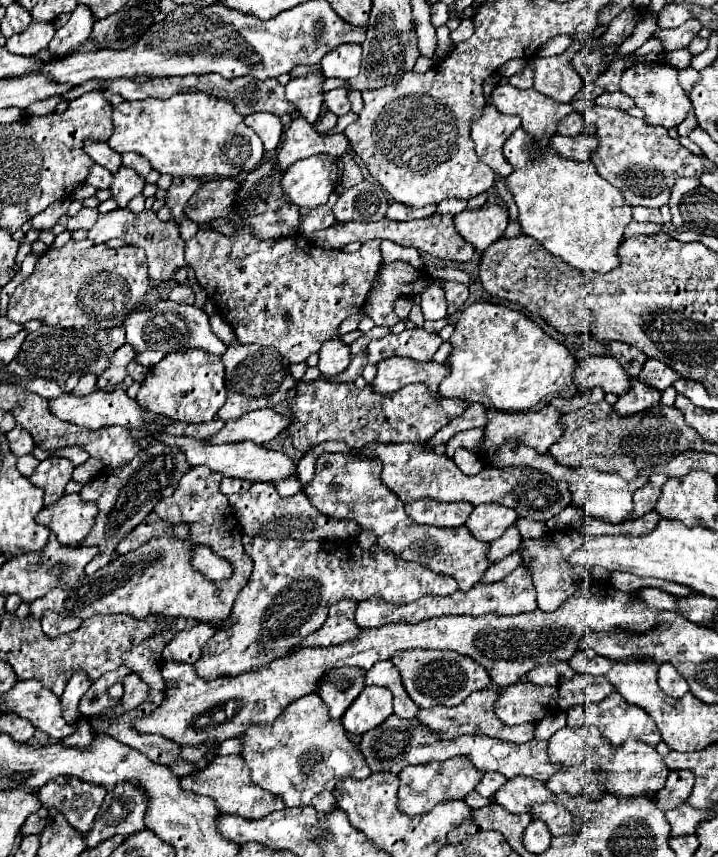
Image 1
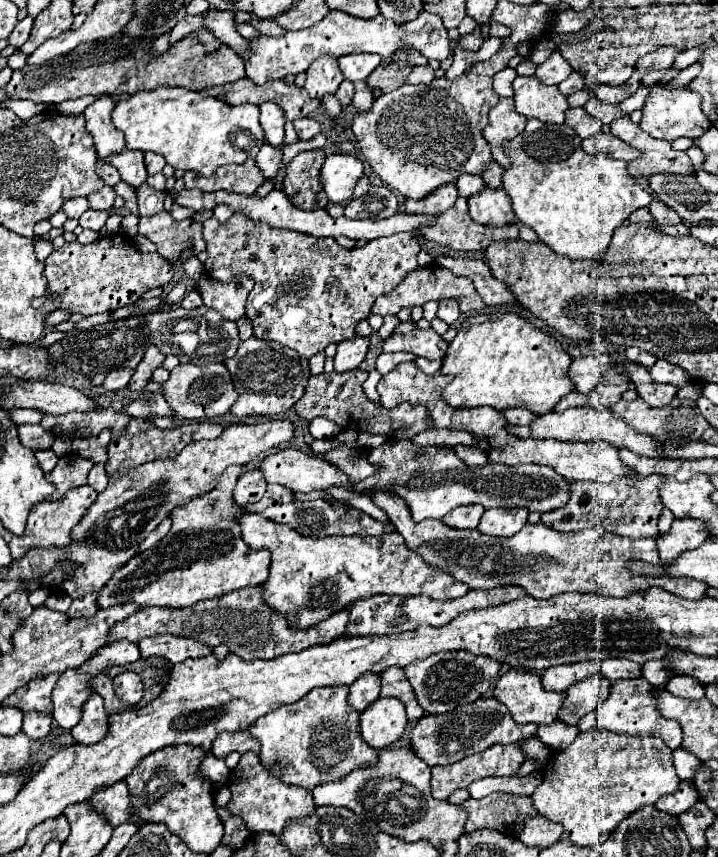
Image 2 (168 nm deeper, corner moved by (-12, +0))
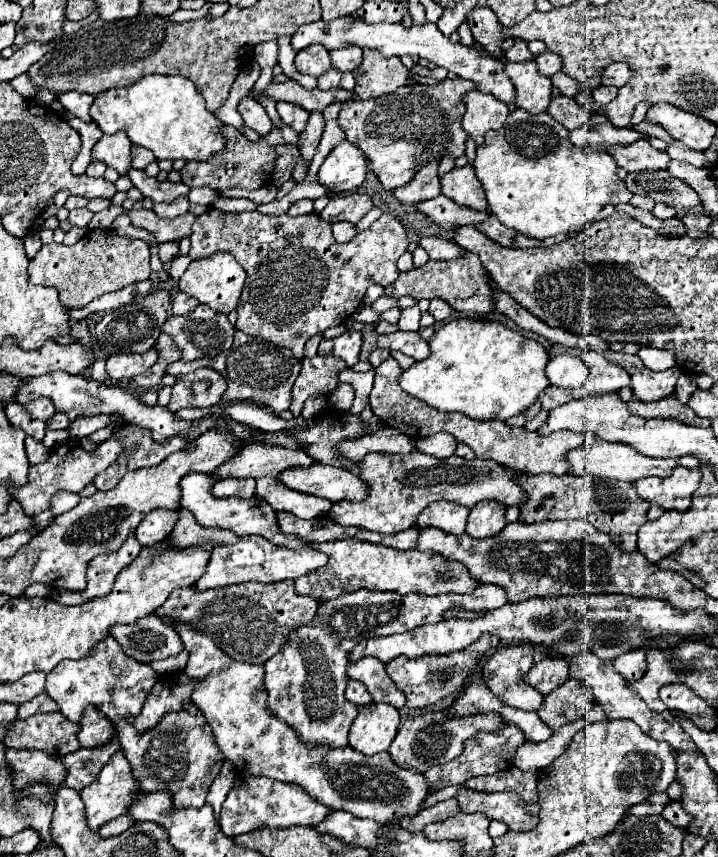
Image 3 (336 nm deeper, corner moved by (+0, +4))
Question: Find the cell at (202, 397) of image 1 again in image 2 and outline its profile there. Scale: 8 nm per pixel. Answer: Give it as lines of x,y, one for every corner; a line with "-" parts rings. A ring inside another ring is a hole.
179,364
171,370
171,376
165,384
161,384
163,398
171,406
177,418
181,420
211,420
229,414
231,406
237,400
237,392
233,388
231,376
225,364
209,364
209,366
195,366
195,364

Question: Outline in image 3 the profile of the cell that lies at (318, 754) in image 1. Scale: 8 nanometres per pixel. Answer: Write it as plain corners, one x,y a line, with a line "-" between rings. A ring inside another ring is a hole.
495,584
477,586
473,594
465,596
423,596
423,594
397,594
397,592
371,592
355,590
345,592
335,600
319,604
315,618
309,624
295,628
287,636
283,648
265,664
265,684
269,690
269,710
297,730
301,738
317,738
329,748
349,744
349,728
357,718
357,708
345,700
345,686
349,682
345,670
349,652
359,640
373,636
391,636
397,632
413,630
423,624
437,624
443,612
451,606
487,612
507,604
507,594

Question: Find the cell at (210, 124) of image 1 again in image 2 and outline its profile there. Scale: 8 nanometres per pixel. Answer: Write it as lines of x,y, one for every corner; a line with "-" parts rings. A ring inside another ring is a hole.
161,86
153,92
137,92
129,100
117,102
113,124
125,134
129,150
163,154
175,170
195,170
203,176
213,176
219,166
255,158
265,144
255,104
231,106
187,88

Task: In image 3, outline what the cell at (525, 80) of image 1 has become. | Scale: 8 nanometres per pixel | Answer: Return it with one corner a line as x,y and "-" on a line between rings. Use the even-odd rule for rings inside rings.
545,50
545,52
541,52
541,54
537,54
535,56
535,62
537,62
537,66
539,66
539,72
541,74
545,74
545,76
553,76
553,74
557,74
559,70
561,70
561,56
557,56
555,52
551,52
551,50

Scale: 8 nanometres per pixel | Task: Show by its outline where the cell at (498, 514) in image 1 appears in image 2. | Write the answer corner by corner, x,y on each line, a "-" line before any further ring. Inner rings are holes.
491,508
485,510
477,526
479,532
489,536
513,536
527,524
527,508

